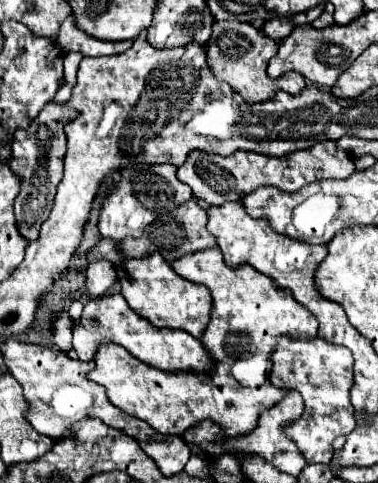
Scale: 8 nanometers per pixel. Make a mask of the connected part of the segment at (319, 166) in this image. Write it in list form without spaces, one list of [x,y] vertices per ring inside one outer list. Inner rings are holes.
[[[323,141],[319,145],[313,145],[313,149],[289,153],[287,157],[267,157],[261,153],[247,151],[237,151],[235,155],[219,157],[203,151],[191,151],[187,155],[187,161],[177,169],[177,177],[193,189],[193,197],[207,201],[209,205],[223,205],[227,201],[241,201],[241,195],[247,195],[263,185],[293,193],[317,179],[347,179],[353,171],[353,159],[345,151],[335,149],[335,141]]]

